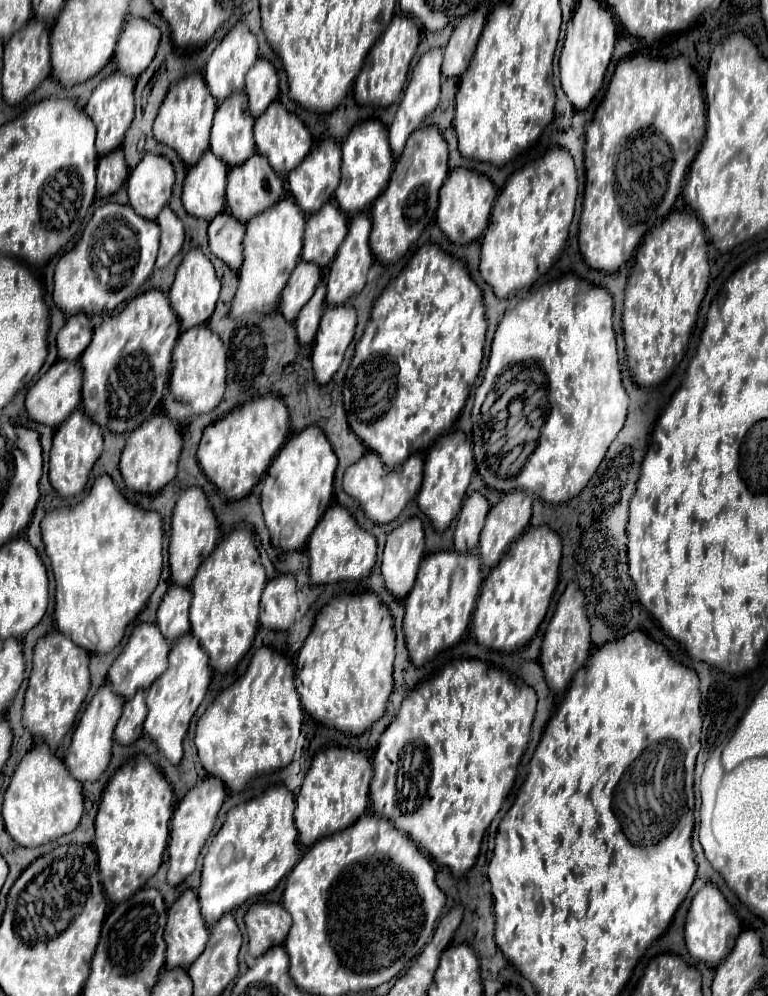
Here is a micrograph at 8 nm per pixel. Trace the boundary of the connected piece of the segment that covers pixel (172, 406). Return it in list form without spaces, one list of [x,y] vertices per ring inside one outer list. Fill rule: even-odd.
[[[197,325],[181,333],[173,359],[171,359],[171,381],[169,381],[169,399],[163,401],[165,415],[171,421],[177,421],[181,427],[189,425],[195,417],[211,413],[225,393],[227,361],[225,347],[221,339],[209,331],[207,325]]]

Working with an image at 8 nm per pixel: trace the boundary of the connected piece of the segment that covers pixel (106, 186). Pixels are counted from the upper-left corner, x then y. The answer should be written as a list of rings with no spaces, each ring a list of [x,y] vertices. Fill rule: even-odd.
[[[115,149],[107,157],[101,157],[97,165],[97,197],[103,199],[115,193],[125,183],[127,175],[129,175],[129,167],[123,159],[121,149]]]

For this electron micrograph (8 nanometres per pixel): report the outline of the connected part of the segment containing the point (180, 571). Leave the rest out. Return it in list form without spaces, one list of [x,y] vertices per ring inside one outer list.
[[[187,489],[179,495],[175,509],[173,509],[173,521],[171,521],[171,537],[169,537],[169,563],[171,563],[171,583],[189,587],[199,565],[211,555],[219,539],[219,527],[217,519],[205,499],[205,493],[201,489]]]

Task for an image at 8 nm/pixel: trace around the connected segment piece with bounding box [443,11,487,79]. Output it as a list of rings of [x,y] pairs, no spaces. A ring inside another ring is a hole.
[[[473,11],[455,25],[455,31],[443,53],[445,79],[459,79],[467,71],[467,65],[471,63],[485,21],[487,21],[485,13]]]

